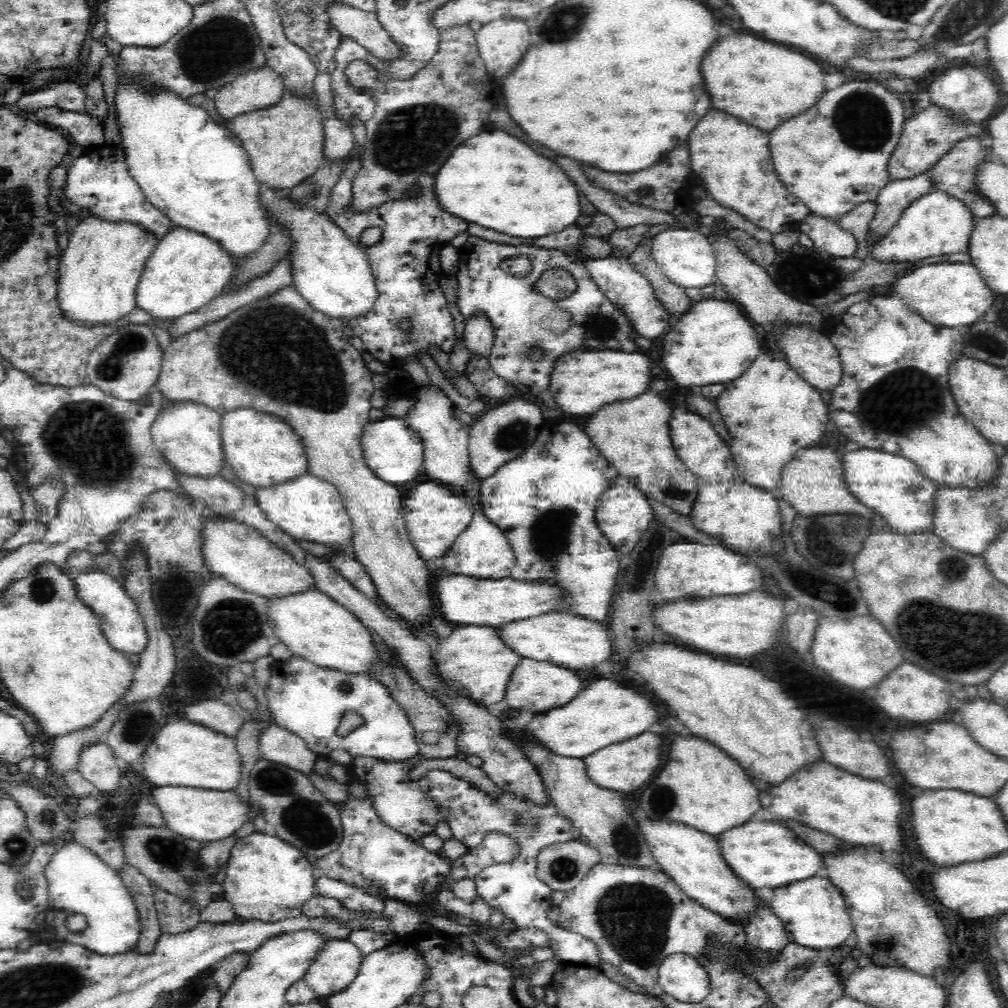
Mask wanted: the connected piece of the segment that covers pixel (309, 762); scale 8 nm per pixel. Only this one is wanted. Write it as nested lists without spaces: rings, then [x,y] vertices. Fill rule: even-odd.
[[[269,726],[259,740],[259,750],[261,753],[261,759],[266,761],[282,764],[291,770],[302,773],[308,777],[309,774],[316,773],[314,765],[318,760],[318,754],[308,749],[305,740],[292,734],[290,731],[285,731],[279,726]]]

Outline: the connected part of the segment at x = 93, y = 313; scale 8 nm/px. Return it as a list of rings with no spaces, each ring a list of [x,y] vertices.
[[[89,214],[70,232],[58,274],[62,309],[86,322],[112,322],[127,316],[136,306],[137,288],[146,261],[159,238],[149,228],[124,218]]]

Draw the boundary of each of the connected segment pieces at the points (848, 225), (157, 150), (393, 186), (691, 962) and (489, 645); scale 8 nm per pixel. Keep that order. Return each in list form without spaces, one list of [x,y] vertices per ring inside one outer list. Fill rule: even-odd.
[[[866,201],[840,216],[830,217],[830,221],[834,221],[838,227],[854,235],[854,239],[856,239],[856,256],[854,257],[861,260],[866,258],[870,252],[866,246],[866,240],[868,238],[868,222],[874,216],[874,208],[876,208],[874,201]]]
[[[118,71],[116,80],[116,90],[114,90],[114,116],[116,116],[116,124],[120,130],[120,138],[122,142],[119,144],[122,148],[122,155],[124,155],[124,163],[128,166],[128,172],[140,187],[140,190],[146,195],[146,198],[158,209],[164,216],[167,216],[173,225],[180,226],[201,232],[214,240],[217,240],[224,248],[227,248],[232,255],[238,257],[246,257],[250,252],[256,250],[264,240],[266,240],[266,232],[269,229],[262,209],[258,207],[256,201],[256,194],[258,194],[258,184],[252,169],[250,168],[250,161],[246,152],[242,150],[240,139],[227,127],[222,127],[214,122],[214,119],[209,115],[209,112],[201,106],[190,104],[186,98],[182,98],[175,90],[171,88],[164,88],[157,84],[156,80],[151,80],[141,74],[136,73],[122,73]]]
[[[456,22],[438,26],[438,48],[428,65],[412,74],[410,78],[400,78],[395,74],[380,72],[370,63],[354,60],[345,71],[346,83],[353,89],[372,97],[374,114],[365,122],[366,141],[361,161],[361,169],[353,182],[355,208],[364,212],[366,208],[382,204],[394,196],[402,194],[402,188],[414,180],[420,172],[433,174],[446,162],[446,157],[466,138],[484,132],[489,122],[489,114],[498,104],[501,89],[498,80],[486,71],[475,41],[470,22]]]
[[[674,953],[659,966],[659,985],[680,1002],[697,1003],[710,994],[711,978],[697,958]]]
[[[468,625],[466,628],[454,630],[448,638],[438,638],[436,648],[430,651],[430,660],[428,660],[428,679],[432,681],[432,697],[436,697],[441,704],[446,706],[454,699],[466,699],[476,707],[486,709],[490,704],[496,704],[505,697],[506,682],[510,680],[510,672],[518,664],[520,657],[506,647],[500,637],[496,635],[494,627],[483,627]]]

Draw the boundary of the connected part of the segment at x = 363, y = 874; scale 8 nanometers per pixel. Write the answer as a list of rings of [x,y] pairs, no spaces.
[[[350,797],[339,810],[344,826],[344,838],[336,852],[314,862],[320,870],[320,874],[316,872],[316,877],[324,874],[332,880],[364,890],[370,886],[380,887],[384,894],[388,894],[389,899],[397,899],[410,906],[417,905],[426,894],[440,888],[446,880],[450,872],[450,861],[440,854],[427,851],[422,845],[406,839],[398,831],[383,824],[372,809],[370,799]]]

